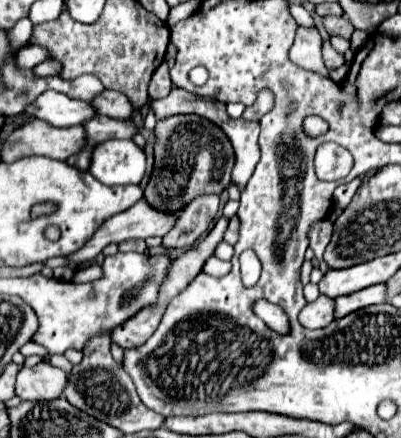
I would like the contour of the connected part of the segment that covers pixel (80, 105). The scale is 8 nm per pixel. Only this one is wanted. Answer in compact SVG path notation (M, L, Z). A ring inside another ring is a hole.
M57 91L41 93L37 97L37 101L27 105L25 113L33 115L41 121L47 121L55 127L81 125L83 121L87 121L89 117L95 115L95 111L89 103L79 101L79 99L71 99L71 97L57 93Z

